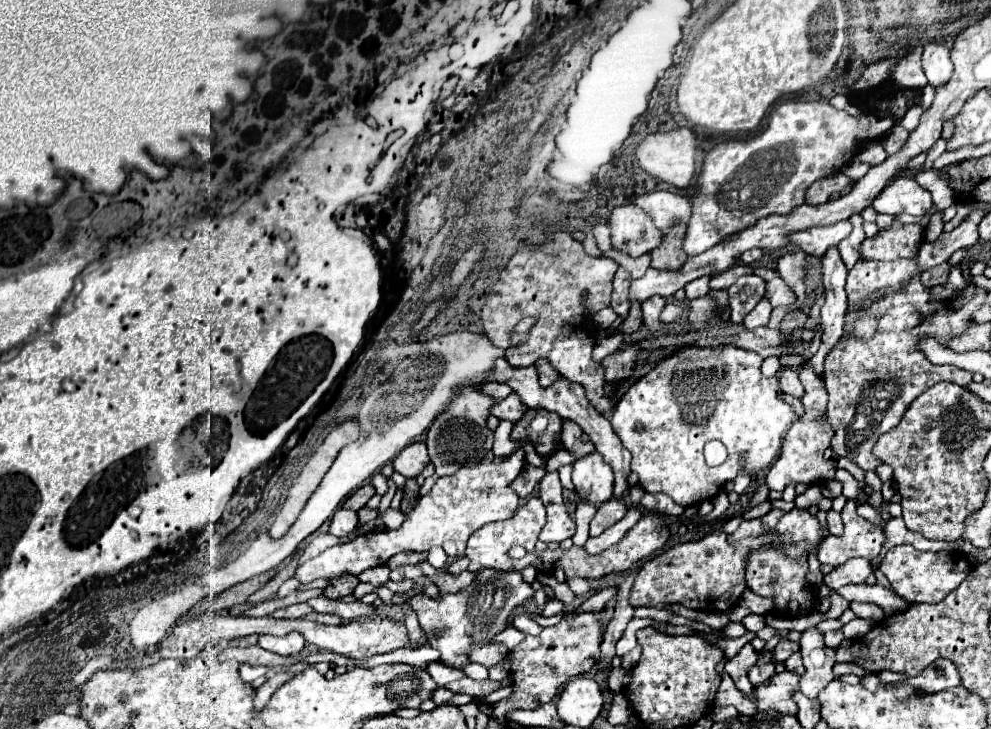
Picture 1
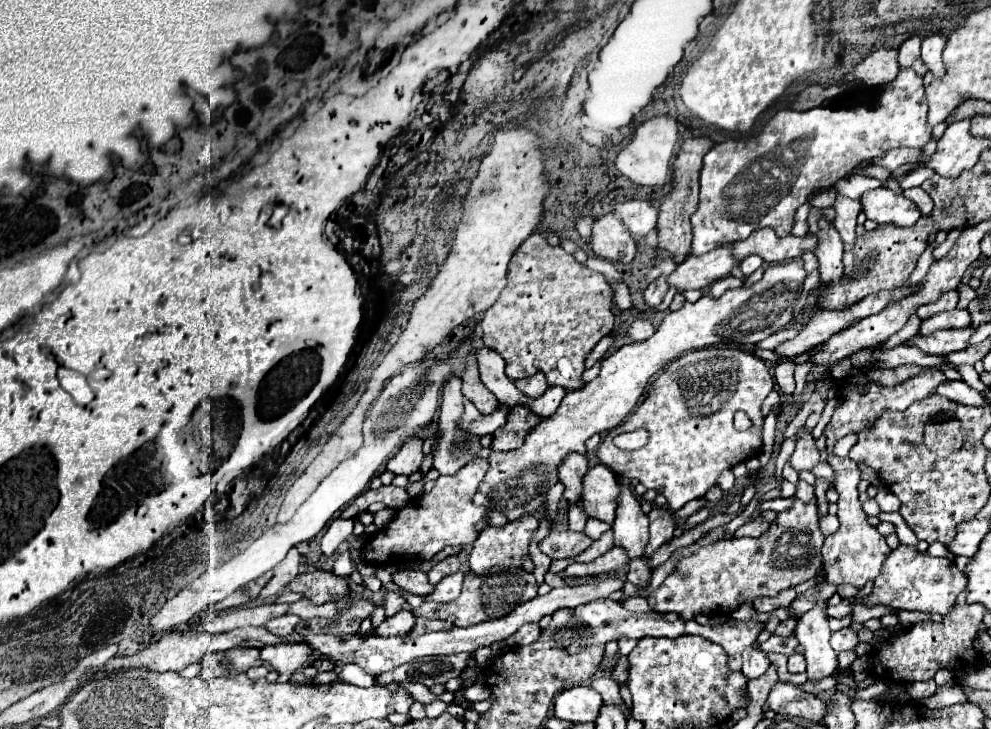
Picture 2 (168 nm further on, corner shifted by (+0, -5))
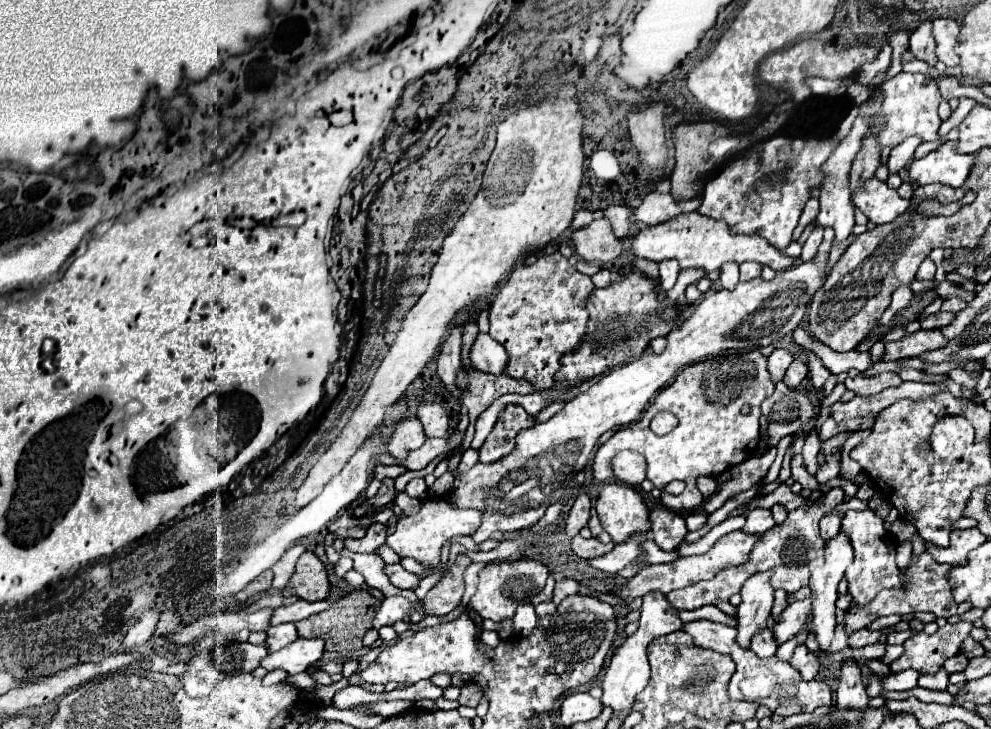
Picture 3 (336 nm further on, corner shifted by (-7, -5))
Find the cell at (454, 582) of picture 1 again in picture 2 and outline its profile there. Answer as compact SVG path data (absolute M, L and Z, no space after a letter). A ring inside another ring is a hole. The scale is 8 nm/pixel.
M400 570L392 576L392 582L412 594L430 594L434 590L426 578L426 572L422 570Z

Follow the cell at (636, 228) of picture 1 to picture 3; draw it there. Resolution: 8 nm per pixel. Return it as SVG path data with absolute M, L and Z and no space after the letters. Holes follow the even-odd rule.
M597 218L589 226L575 230L571 234L571 242L583 260L595 264L613 262L623 254L623 240L613 234L607 218Z

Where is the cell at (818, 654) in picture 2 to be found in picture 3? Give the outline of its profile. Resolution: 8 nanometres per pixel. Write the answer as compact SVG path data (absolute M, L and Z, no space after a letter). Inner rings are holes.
M839 534L835 538L831 538L825 548L817 550L813 556L813 560L809 560L809 568L811 568L811 580L809 580L809 588L811 588L811 598L813 598L813 634L819 642L821 650L827 650L833 642L835 636L835 600L837 600L837 584L841 582L847 566L853 560L853 548L851 544L847 544L847 536Z

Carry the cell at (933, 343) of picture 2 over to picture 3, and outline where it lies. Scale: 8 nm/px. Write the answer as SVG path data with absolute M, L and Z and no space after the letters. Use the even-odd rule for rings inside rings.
M917 330L913 334L903 336L897 342L885 344L885 356L887 360L899 360L907 356L921 356L929 350L939 350L947 346L947 336L941 334L941 330Z

